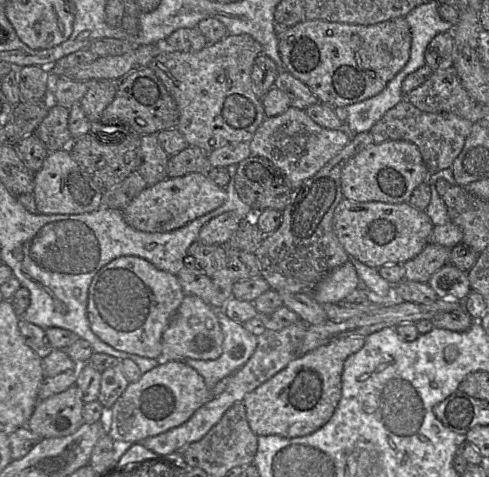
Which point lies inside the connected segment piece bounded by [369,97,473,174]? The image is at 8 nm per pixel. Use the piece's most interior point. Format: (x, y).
(440, 137)

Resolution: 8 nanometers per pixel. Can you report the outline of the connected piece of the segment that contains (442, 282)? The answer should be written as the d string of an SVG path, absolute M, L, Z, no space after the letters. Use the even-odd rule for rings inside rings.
M451 263L438 269L427 283L442 299L464 300L471 291L467 273Z

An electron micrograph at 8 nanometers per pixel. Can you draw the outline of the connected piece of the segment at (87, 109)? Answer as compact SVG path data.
M98 80L79 101L90 122L102 117L104 109L113 101L120 80Z

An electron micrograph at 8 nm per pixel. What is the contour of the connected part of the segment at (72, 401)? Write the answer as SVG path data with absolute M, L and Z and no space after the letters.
M73 385L47 399L37 401L27 427L43 438L74 433L85 422L81 390Z

